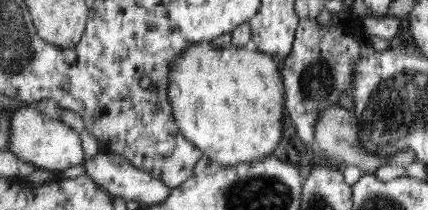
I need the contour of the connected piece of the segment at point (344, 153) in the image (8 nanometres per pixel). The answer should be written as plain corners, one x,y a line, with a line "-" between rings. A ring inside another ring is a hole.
339,104
320,111
314,130
316,146
331,159
343,161
345,166
356,165
364,173
372,175
384,163
382,158
372,156
360,147
356,116

